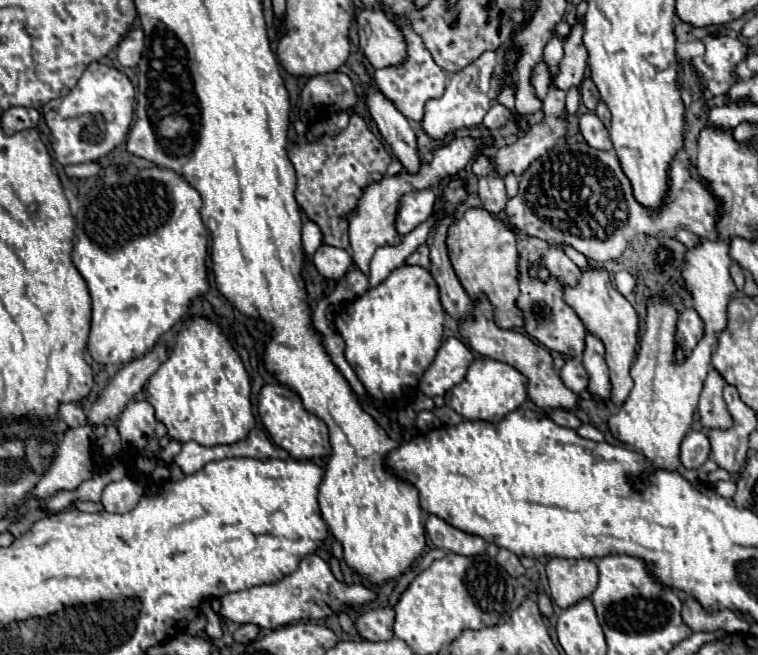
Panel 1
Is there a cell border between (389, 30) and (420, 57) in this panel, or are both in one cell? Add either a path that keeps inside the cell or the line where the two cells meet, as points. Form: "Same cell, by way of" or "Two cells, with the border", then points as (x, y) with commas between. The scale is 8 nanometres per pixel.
Two cells, with the border (376, 69), (390, 66), (400, 67), (406, 62), (406, 37), (402, 32), (402, 28), (394, 22), (392, 16)

